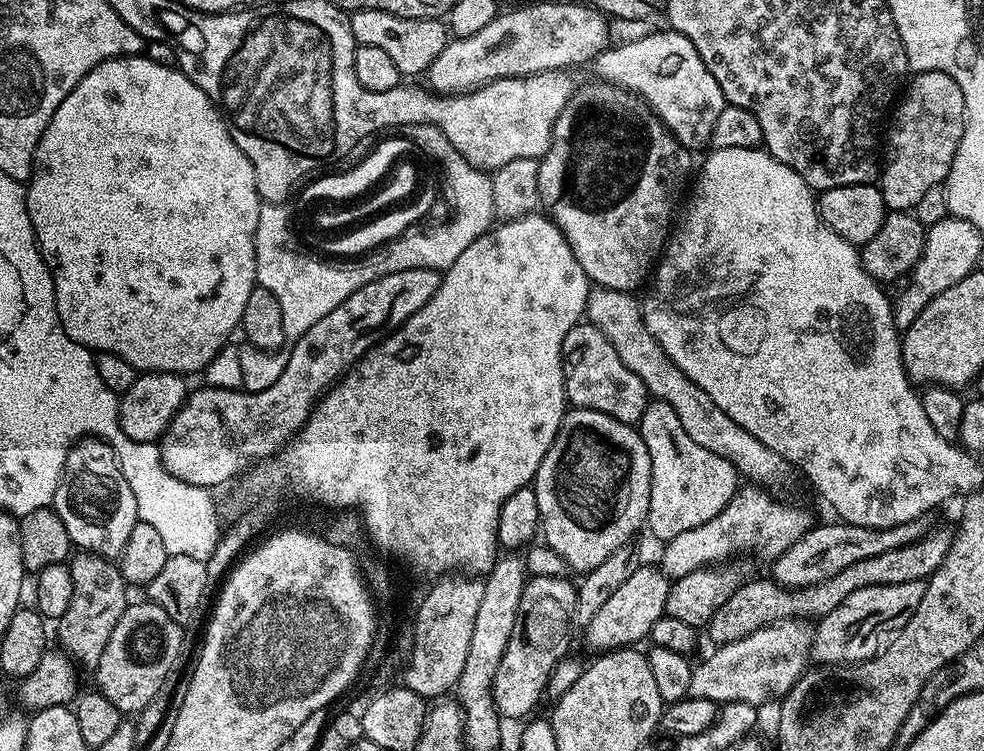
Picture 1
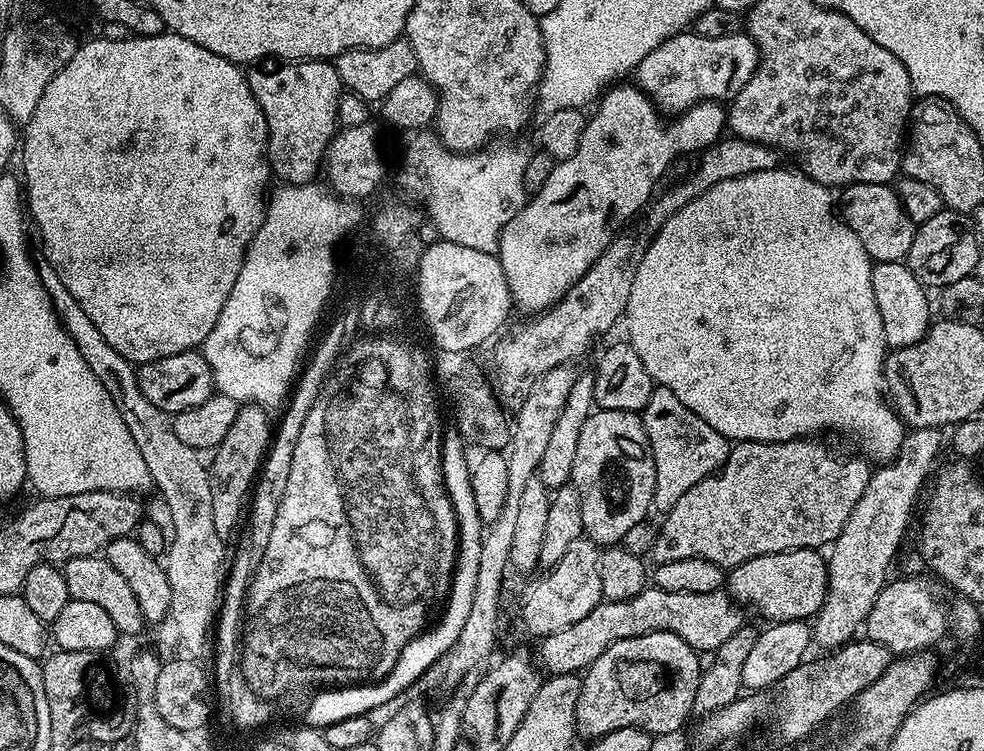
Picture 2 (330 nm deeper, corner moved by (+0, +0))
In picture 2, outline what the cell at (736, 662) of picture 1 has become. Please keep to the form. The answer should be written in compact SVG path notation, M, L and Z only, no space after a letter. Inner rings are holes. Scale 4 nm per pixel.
M939 428L911 429L896 457L873 471L862 498L858 498L858 506L854 506L840 537L831 545L832 556L827 557L828 593L814 617L817 645L827 650L843 648L863 629L878 594L889 579L888 567L904 540L912 507L933 475L932 463L940 452L940 436Z

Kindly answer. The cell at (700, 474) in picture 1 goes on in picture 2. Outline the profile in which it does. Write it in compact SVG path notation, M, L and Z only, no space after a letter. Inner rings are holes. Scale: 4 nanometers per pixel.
M659 386L653 387L650 394L650 402L646 402L642 413L644 421L644 433L650 442L650 450L654 458L654 470L656 471L656 485L652 502L655 511L666 514L690 490L690 486L698 486L702 478L713 476L721 471L730 451L730 442L714 426L702 422L694 410L682 406L670 390Z

